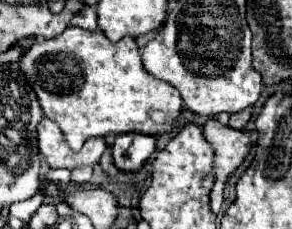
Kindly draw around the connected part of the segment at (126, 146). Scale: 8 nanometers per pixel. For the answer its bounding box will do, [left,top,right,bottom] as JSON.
[113,133,157,173]

